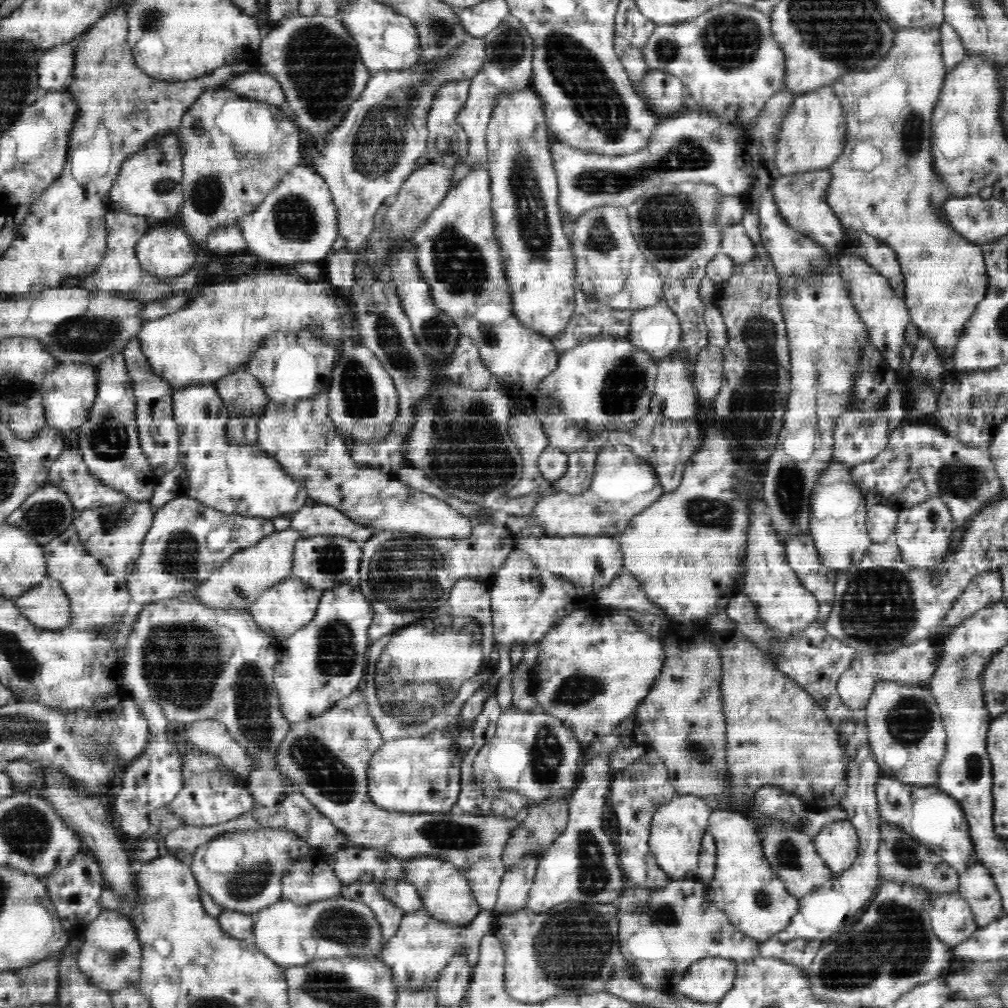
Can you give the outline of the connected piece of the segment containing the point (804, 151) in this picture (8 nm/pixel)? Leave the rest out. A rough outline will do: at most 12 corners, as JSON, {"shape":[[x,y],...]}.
{"shape":[[832,85],[800,93],[775,140],[778,176],[829,168],[846,125]]}

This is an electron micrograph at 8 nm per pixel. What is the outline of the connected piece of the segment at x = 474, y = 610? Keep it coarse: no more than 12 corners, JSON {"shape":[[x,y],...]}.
{"shape":[[488,588],[370,644],[383,742],[458,717],[500,654]]}

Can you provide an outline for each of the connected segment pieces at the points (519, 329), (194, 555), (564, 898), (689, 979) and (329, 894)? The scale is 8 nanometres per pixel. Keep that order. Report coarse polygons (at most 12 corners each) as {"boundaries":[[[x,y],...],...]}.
{"boundaries":[[[487,167],[414,232],[436,306],[510,391],[557,368],[512,311]],[[182,495],[125,579],[141,605],[190,595],[275,531]],[[582,764],[566,828],[542,855],[534,913],[615,903],[617,848],[602,830],[614,773]],[[700,959],[675,992],[718,1003],[732,989],[735,960]],[[324,858],[290,866],[282,896],[299,905],[338,897],[344,884]]]}

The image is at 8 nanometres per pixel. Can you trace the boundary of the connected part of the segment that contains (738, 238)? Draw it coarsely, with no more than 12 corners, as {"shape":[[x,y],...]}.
{"shape":[[741,223],[721,230],[720,252],[737,265],[754,258]]}

